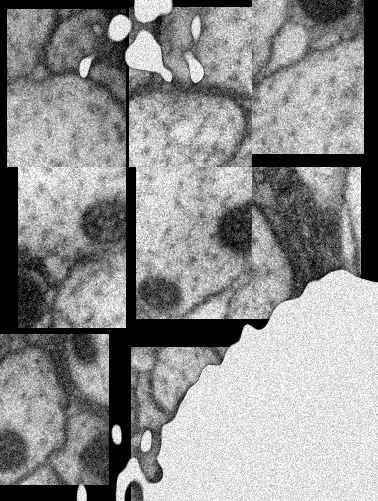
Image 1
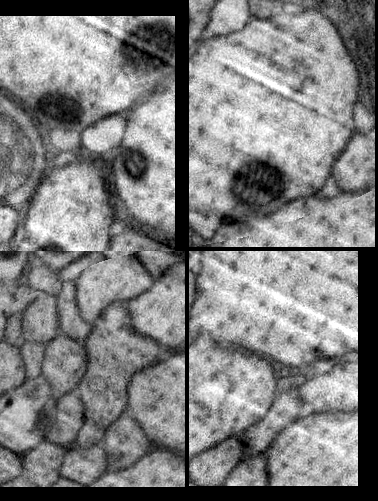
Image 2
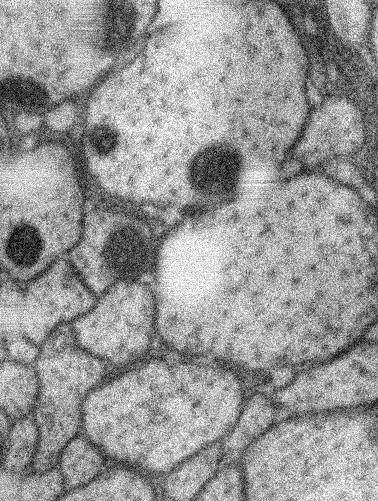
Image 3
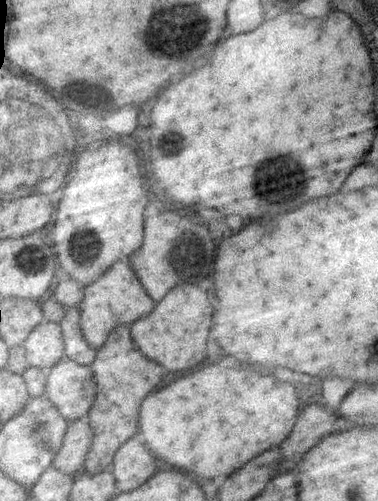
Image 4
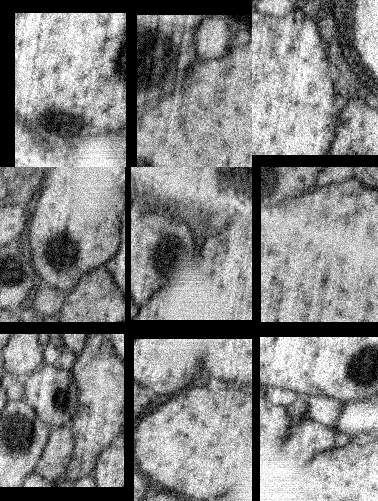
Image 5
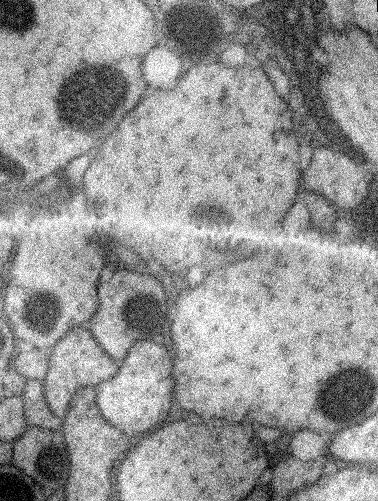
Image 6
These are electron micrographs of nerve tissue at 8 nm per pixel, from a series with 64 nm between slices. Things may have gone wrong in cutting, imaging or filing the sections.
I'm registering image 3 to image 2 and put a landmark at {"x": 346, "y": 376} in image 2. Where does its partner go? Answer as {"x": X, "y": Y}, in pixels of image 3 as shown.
{"x": 311, "y": 381}

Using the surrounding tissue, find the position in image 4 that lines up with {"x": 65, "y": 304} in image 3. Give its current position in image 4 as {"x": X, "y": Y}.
{"x": 122, "y": 309}

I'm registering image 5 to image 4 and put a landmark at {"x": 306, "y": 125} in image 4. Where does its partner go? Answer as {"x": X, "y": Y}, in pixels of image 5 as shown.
{"x": 265, "y": 124}

